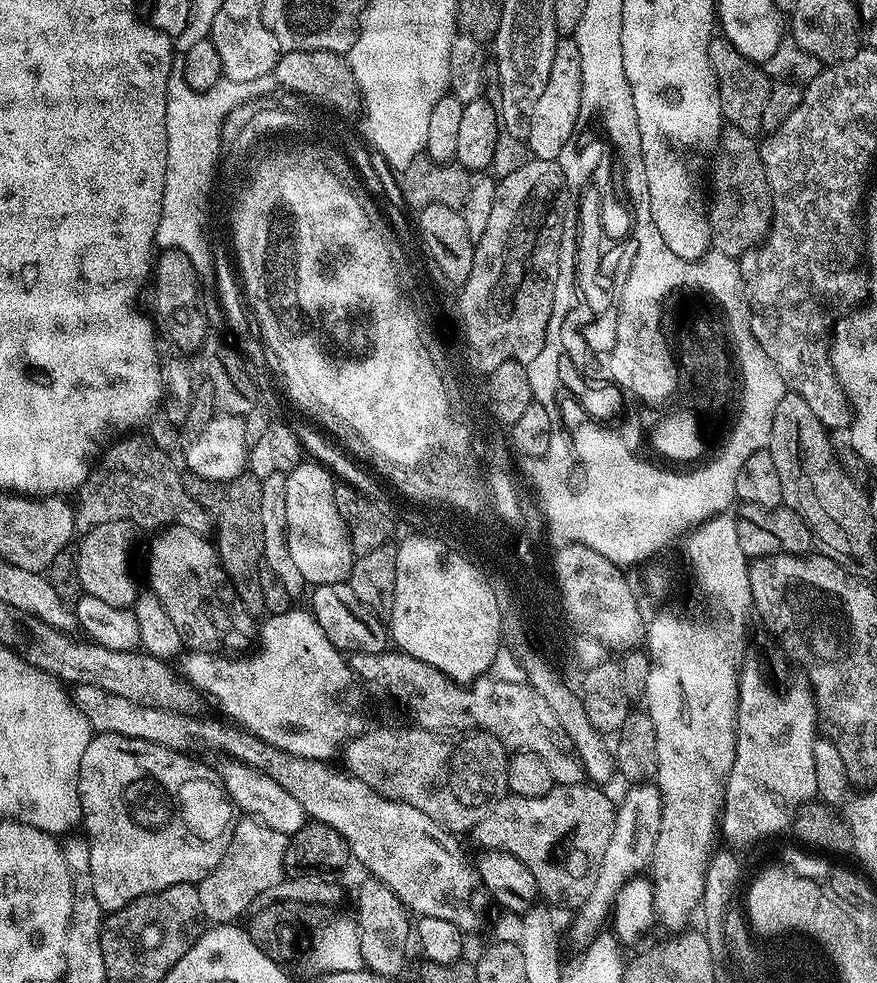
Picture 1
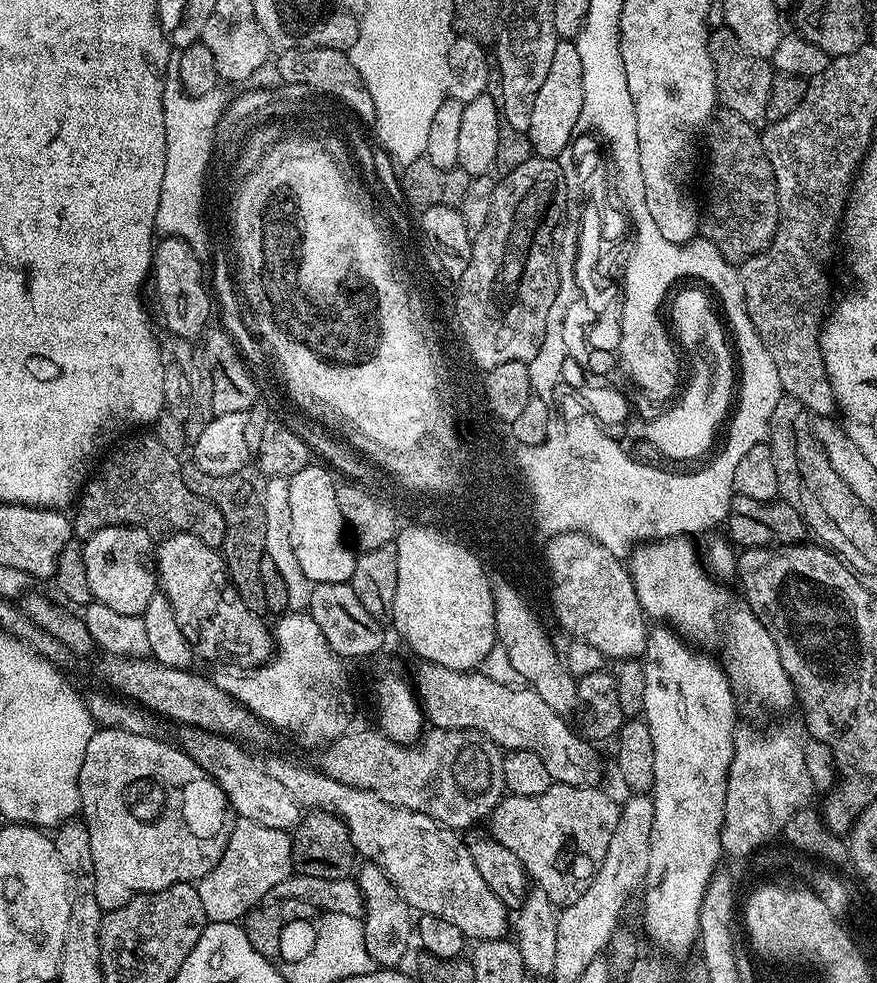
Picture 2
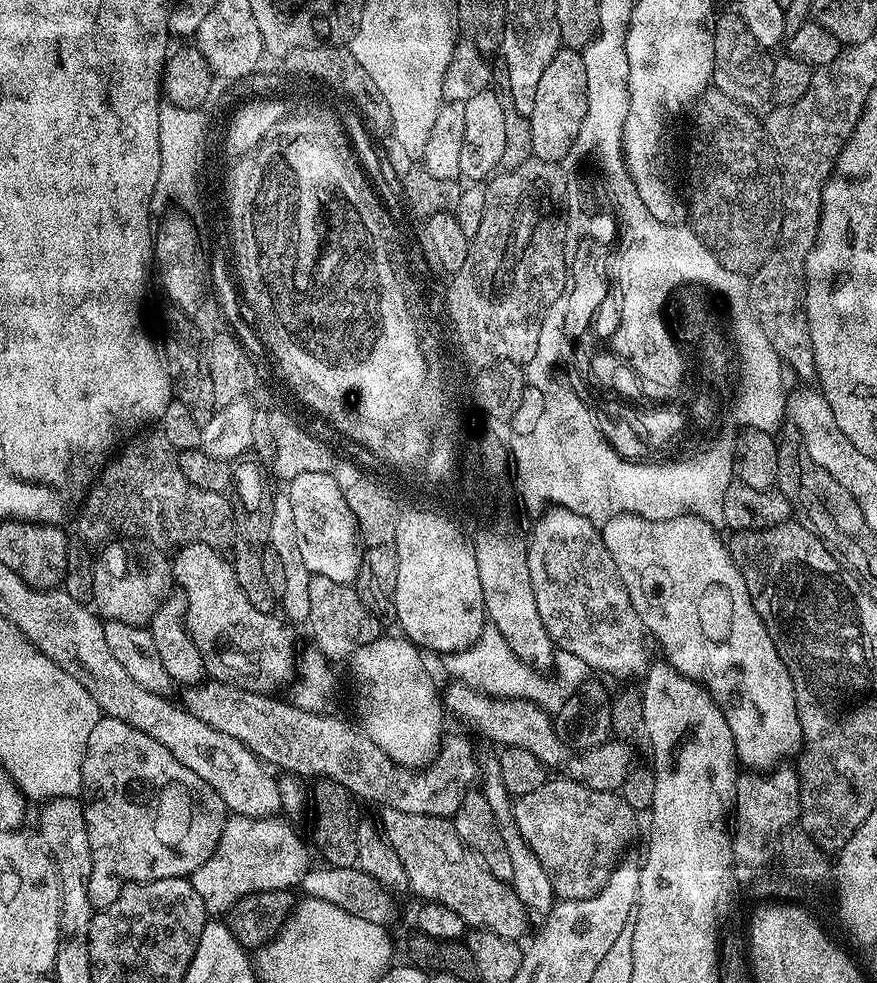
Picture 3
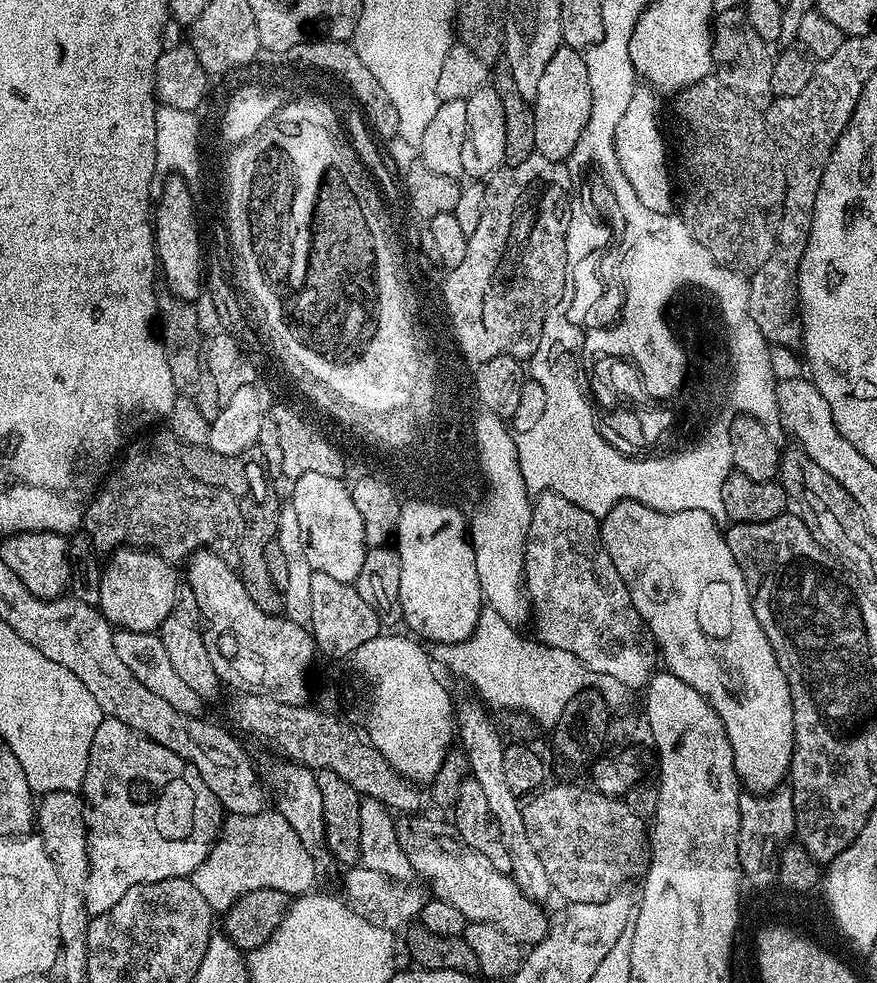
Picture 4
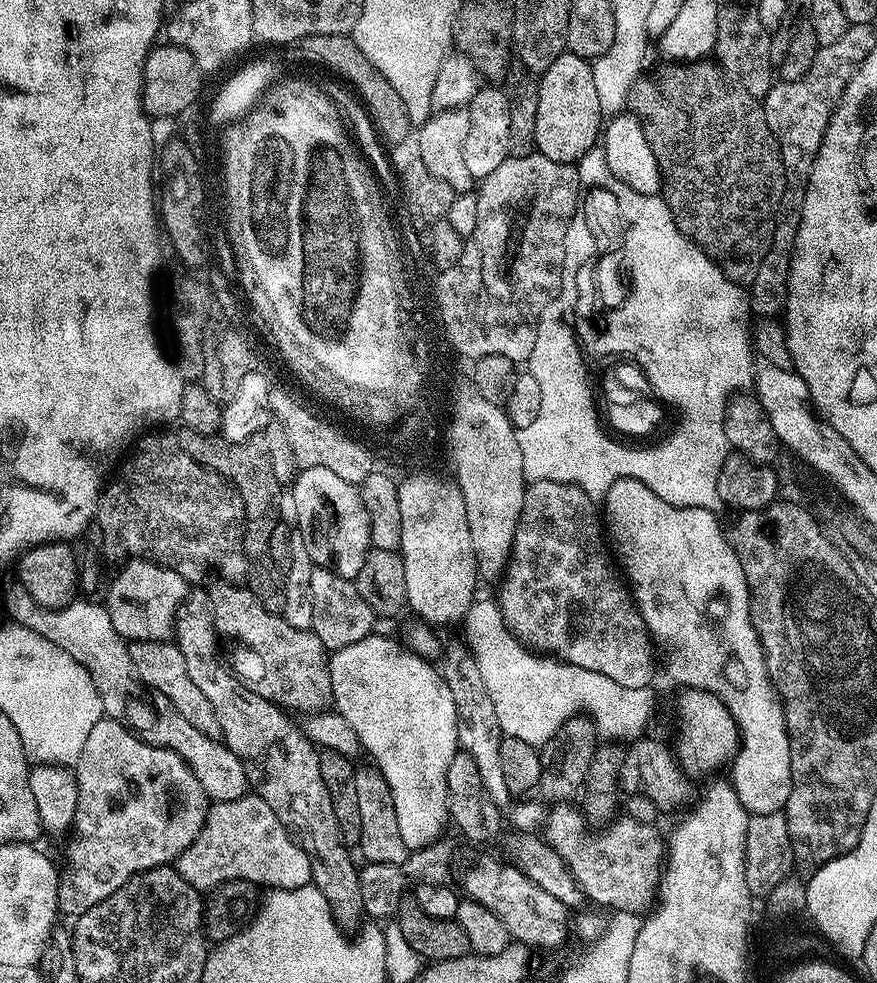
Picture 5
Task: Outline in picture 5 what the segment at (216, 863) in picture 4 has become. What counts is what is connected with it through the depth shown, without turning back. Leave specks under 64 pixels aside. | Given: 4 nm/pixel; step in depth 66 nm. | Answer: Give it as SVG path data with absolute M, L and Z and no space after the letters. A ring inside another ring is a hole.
M249 794L238 800L218 800L209 807L208 818L196 841L174 861L182 879L190 882L201 894L211 893L231 880L245 880L265 889L301 888L312 884L310 858L297 844L296 839L282 826L278 814L261 796Z

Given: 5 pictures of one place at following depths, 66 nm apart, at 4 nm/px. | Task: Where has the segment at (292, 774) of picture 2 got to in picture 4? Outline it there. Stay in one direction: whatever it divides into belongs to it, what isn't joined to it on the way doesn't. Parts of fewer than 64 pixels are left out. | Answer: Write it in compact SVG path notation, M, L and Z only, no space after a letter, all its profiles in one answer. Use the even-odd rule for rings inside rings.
M404 814L396 820L396 833L402 850L410 862L413 873L428 883L435 899L450 902L454 910L463 914L465 921L486 922L498 926L511 938L524 946L531 946L548 933L549 913L531 900L512 880L509 873L494 870L489 860L478 854L455 835L435 836L436 824L424 814Z

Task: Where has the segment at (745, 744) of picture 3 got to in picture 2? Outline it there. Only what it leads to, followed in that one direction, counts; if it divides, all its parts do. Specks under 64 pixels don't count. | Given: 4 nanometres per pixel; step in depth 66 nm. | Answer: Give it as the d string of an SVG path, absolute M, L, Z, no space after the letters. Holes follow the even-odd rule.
M687 535L672 536L669 540L644 542L631 549L626 567L645 617L652 622L663 622L677 633L688 632L689 641L709 640L720 648L722 667L737 697L749 696L764 708L790 707L794 704L794 685L778 658L774 638L770 638L766 626L762 626L747 603L735 604L731 594L715 584L720 582L713 579L702 563L701 553L699 556L688 540L691 539Z

